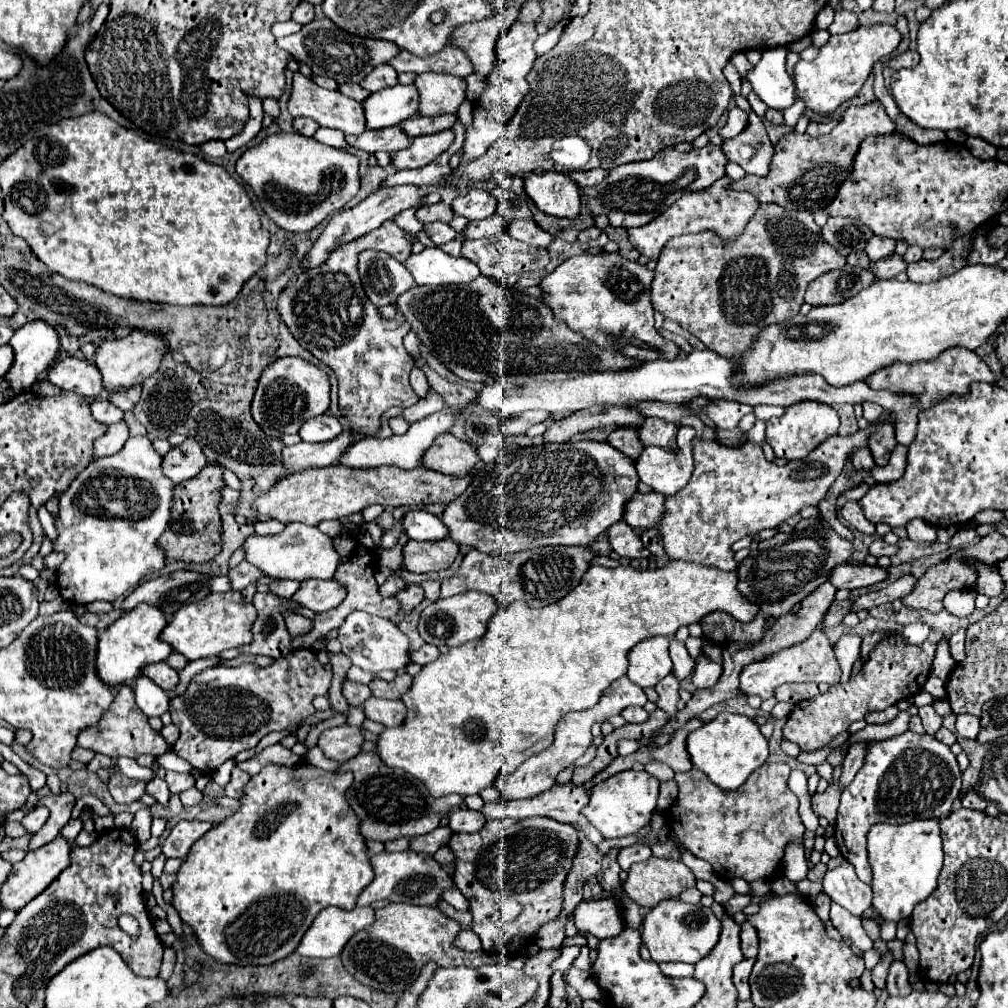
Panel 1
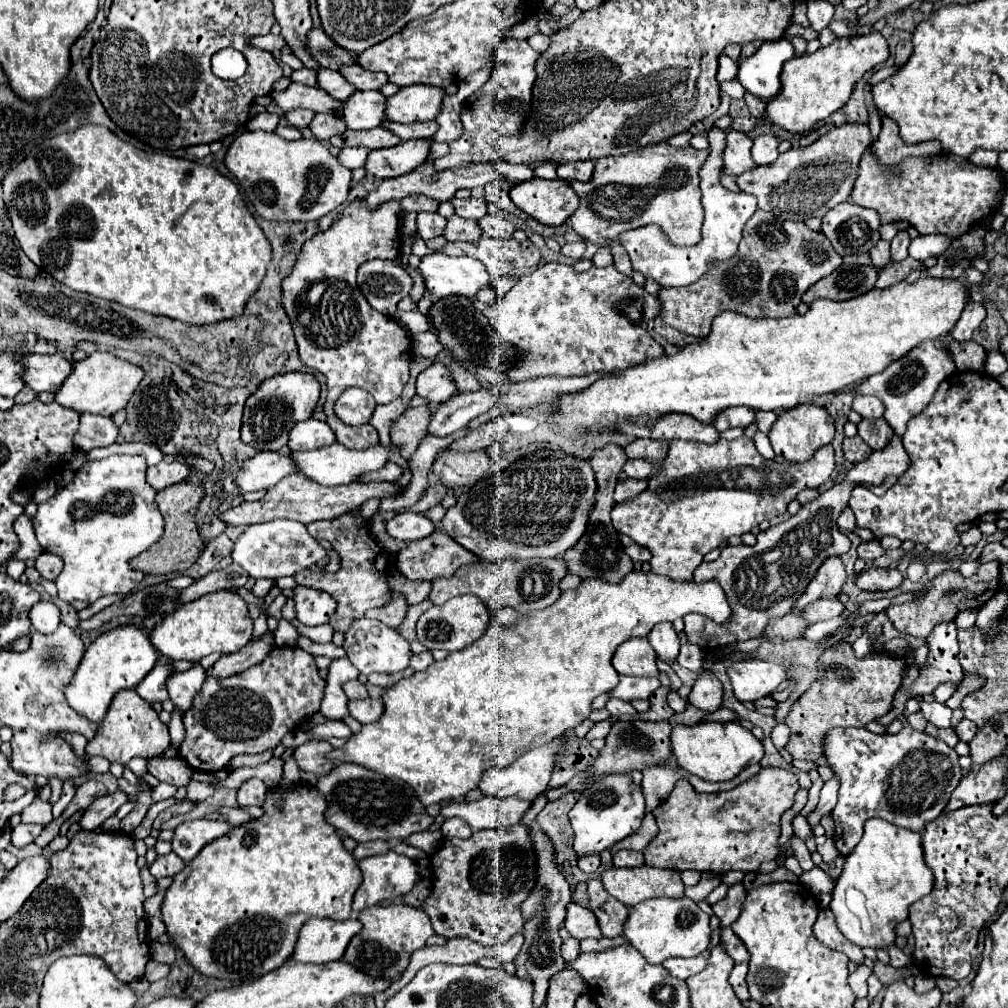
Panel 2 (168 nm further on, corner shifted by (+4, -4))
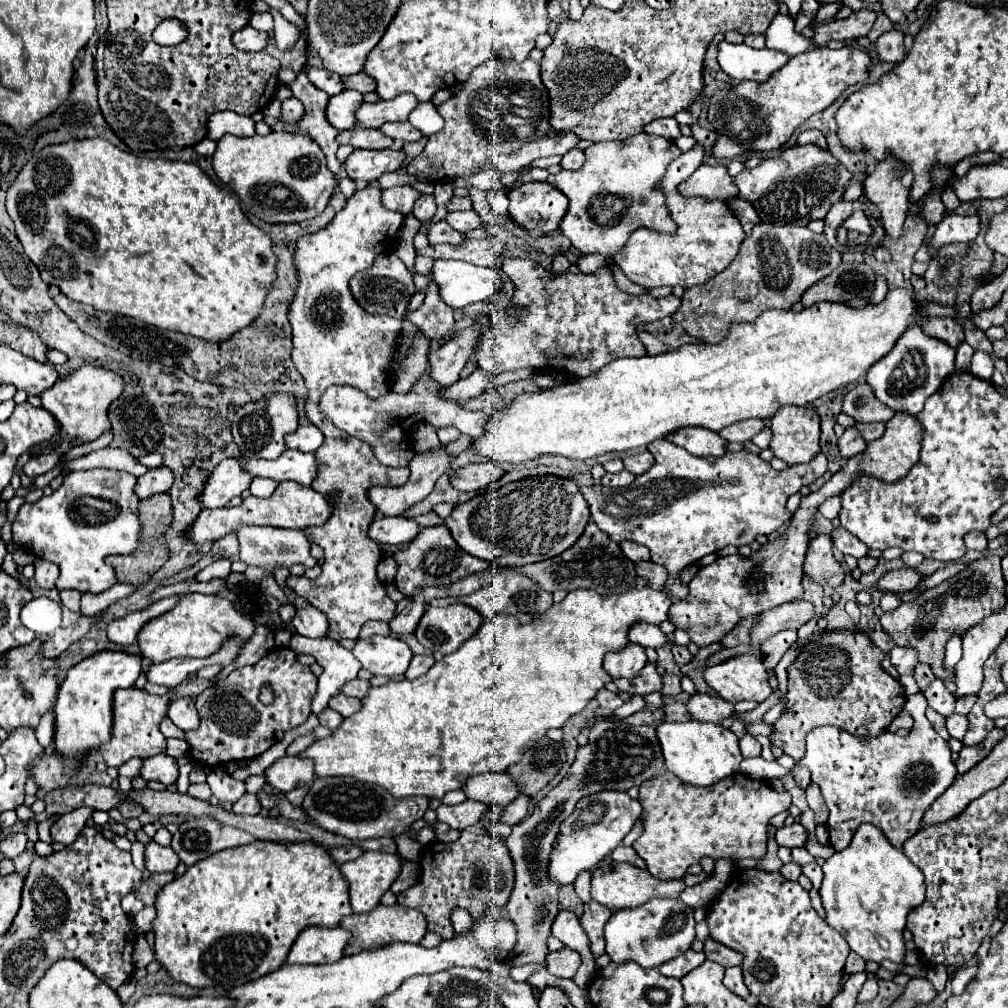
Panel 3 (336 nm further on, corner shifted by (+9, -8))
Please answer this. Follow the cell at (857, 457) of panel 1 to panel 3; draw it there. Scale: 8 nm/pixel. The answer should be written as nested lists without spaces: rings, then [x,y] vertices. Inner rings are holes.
[[[854,427],[846,429],[844,435],[838,439],[838,449],[840,449],[840,455],[844,459],[850,459],[852,455],[862,453],[864,447],[866,447],[866,441],[862,439],[862,435]]]

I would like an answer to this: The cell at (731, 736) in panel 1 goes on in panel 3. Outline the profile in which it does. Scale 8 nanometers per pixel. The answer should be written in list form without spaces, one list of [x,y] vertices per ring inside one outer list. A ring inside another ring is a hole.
[[[696,719],[686,723],[660,723],[658,739],[666,759],[666,769],[688,785],[706,787],[718,783],[720,779],[734,775],[744,759],[738,747],[738,737],[730,729],[714,723],[702,723]]]

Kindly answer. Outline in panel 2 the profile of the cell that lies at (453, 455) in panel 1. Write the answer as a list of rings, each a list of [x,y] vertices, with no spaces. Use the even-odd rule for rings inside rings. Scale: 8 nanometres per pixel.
[[[441,451],[433,463],[433,473],[441,479],[445,487],[463,489],[477,483],[495,465],[495,459],[487,457],[485,451],[455,453]]]

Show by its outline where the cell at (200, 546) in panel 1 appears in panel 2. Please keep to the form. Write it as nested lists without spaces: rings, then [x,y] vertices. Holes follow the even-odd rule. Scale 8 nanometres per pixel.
[[[181,481],[181,483],[175,483],[173,487],[161,489],[155,497],[155,503],[161,515],[165,517],[165,533],[155,545],[151,545],[141,555],[133,557],[129,565],[133,565],[135,571],[153,573],[153,575],[187,571],[199,559],[203,551],[203,541],[195,525],[195,513],[197,513],[197,505],[201,499],[203,499],[203,489],[199,485],[191,485],[191,481]]]

